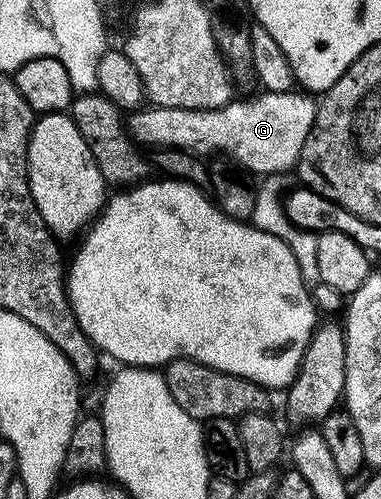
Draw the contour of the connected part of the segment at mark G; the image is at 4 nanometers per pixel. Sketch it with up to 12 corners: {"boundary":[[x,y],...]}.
{"boundary":[[264,90],[222,108],[142,108],[142,146],[289,173],[317,99]]}

